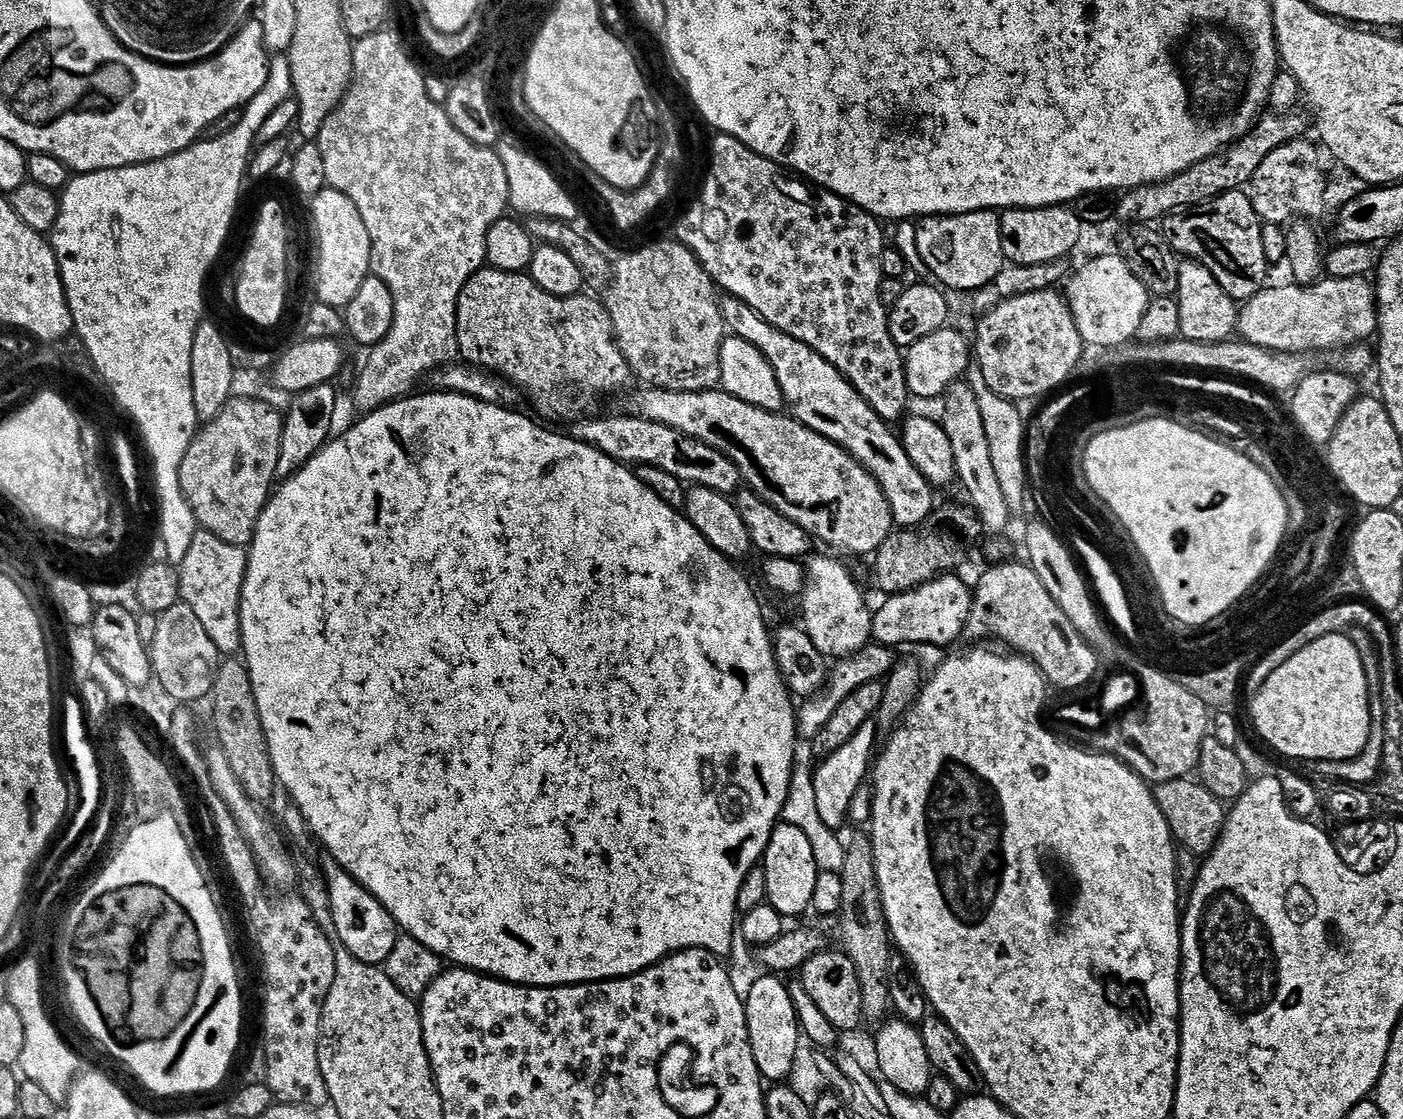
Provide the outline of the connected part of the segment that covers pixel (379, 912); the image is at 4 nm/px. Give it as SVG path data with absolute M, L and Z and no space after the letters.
M352 876L344 880L340 888L326 888L326 898L332 911L332 924L336 927L334 936L342 947L367 964L380 966L387 962L396 945L398 929L396 919L384 909L382 902L378 902L378 898L374 898L374 894L367 892Z

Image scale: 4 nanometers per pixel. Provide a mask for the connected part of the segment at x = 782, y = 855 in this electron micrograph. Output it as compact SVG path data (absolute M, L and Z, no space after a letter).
M777 824L772 831L770 842L764 851L762 867L766 874L766 904L772 907L783 918L800 916L812 907L814 888L820 874L820 867L814 862L813 849L810 840L796 826Z

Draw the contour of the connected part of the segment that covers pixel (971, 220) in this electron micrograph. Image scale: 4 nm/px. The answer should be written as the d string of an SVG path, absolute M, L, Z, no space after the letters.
M995 211L925 216L917 224L920 225L916 228L916 252L945 289L972 294L976 289L999 280L1005 271L1000 217Z

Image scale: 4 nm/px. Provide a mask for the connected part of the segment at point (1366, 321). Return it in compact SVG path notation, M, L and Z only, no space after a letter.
M1321 278L1307 286L1287 283L1281 288L1265 286L1257 296L1243 301L1238 312L1238 332L1249 344L1275 352L1305 354L1327 348L1343 350L1377 335L1376 290L1371 279Z

